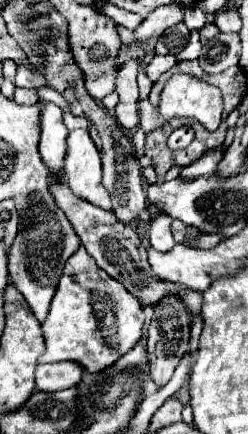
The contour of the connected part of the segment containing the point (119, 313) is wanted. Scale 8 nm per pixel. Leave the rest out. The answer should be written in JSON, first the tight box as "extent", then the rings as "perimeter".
{"extent":[39,247,143,373],"perimeter":[[[79,247],[63,269],[47,321],[41,325],[47,349],[39,363],[75,361],[89,373],[101,373],[139,343],[141,327],[143,307],[139,299],[97,267],[85,247]]]}

